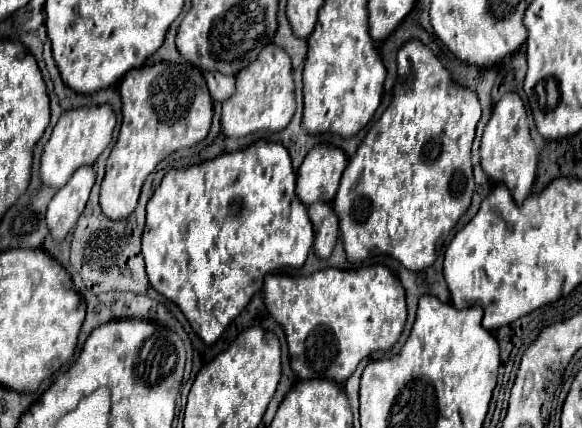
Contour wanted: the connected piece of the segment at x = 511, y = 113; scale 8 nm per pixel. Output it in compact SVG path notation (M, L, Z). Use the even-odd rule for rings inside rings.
M508 92L496 102L492 110L492 118L484 128L484 136L480 144L480 164L488 178L506 184L514 202L522 204L526 200L526 196L532 190L534 178L536 178L538 156L536 156L536 148L530 138L526 106L516 92Z

